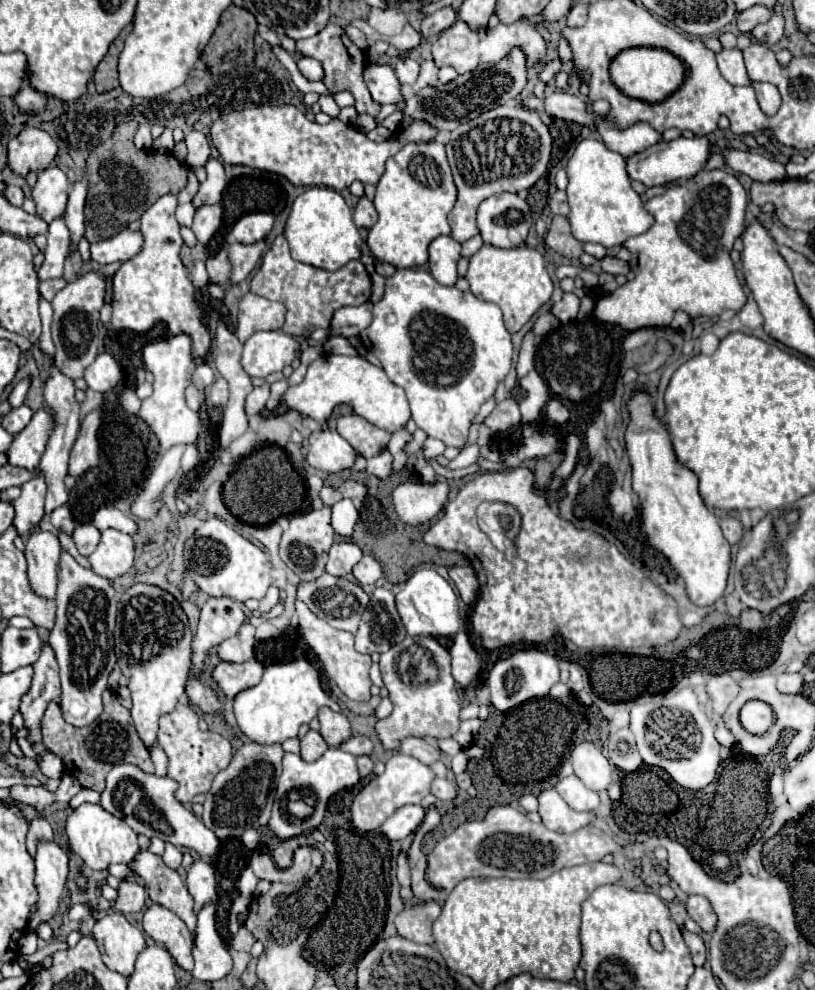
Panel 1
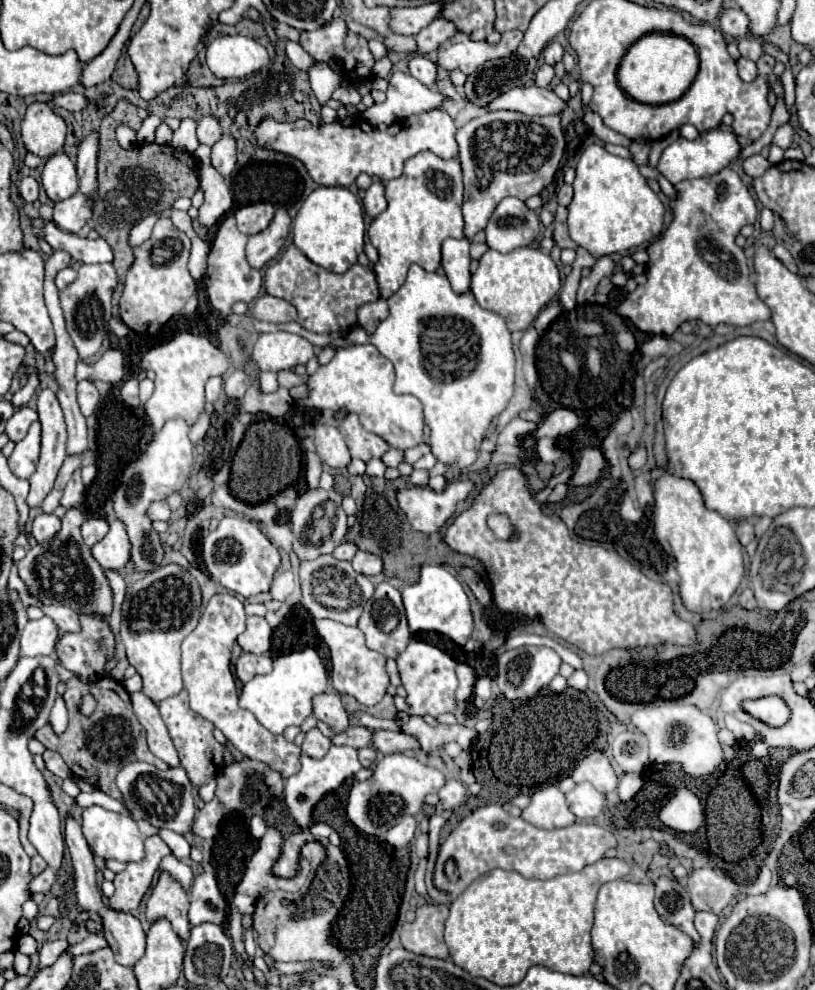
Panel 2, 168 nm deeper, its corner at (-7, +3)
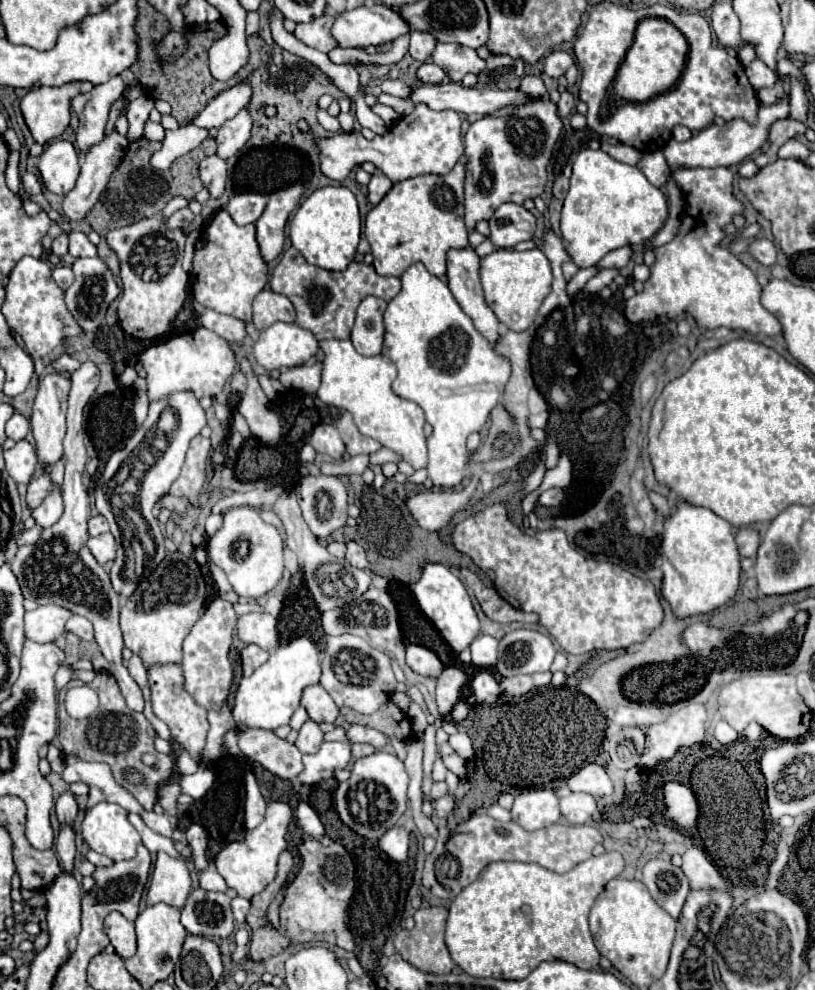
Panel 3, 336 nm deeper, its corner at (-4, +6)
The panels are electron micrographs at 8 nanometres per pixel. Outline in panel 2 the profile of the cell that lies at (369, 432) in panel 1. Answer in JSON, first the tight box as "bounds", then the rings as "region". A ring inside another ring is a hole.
{"bounds":[340,414,390,462],"region":[[[348,414],[342,422],[340,422],[340,432],[346,434],[346,444],[350,450],[352,458],[360,458],[364,462],[372,460],[372,458],[380,458],[390,446],[386,440],[382,440],[380,436],[366,432],[356,414]]]}

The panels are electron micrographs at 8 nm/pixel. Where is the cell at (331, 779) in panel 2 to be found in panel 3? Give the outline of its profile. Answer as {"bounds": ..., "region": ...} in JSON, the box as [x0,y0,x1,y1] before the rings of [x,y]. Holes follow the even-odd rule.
{"bounds":[297,743,351,785],"region":[[[323,743],[313,755],[303,755],[305,769],[297,777],[303,785],[317,785],[333,777],[337,769],[345,769],[351,763],[351,743]]]}

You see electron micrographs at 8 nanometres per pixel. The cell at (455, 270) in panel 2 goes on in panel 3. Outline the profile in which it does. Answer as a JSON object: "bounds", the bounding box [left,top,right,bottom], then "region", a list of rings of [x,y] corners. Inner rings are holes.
{"bounds":[447,247,499,343],"region":[[[471,247],[447,251],[447,285],[461,309],[473,319],[475,327],[491,343],[495,343],[499,339],[499,321],[483,299],[479,283],[479,257]]]}

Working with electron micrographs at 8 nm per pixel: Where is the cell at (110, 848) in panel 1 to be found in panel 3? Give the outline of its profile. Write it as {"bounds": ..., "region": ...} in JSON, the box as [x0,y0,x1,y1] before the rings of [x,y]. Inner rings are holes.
{"bounds":[81,803,141,861],"region":[[[97,803],[83,819],[81,835],[87,845],[113,861],[133,859],[141,837],[129,823],[127,811],[113,803]]]}

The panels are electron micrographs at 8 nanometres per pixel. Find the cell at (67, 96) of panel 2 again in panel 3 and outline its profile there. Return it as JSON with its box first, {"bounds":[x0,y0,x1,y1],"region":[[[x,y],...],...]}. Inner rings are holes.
{"bounds":[71,77,123,155],"region":[[[111,77],[107,83],[95,85],[89,93],[77,95],[71,101],[71,107],[79,115],[79,131],[76,131],[76,144],[85,155],[93,145],[101,143],[105,137],[105,123],[111,105],[117,97],[123,95],[121,77]]]}

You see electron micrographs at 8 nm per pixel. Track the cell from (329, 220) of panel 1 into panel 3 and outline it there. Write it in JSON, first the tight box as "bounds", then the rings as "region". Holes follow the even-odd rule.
{"bounds":[289,185,361,271],"region":[[[327,185],[321,189],[315,189],[295,211],[291,223],[289,223],[289,237],[295,249],[301,251],[301,255],[311,263],[327,271],[345,271],[347,265],[353,261],[357,243],[361,233],[361,217],[355,195],[339,185]]]}

